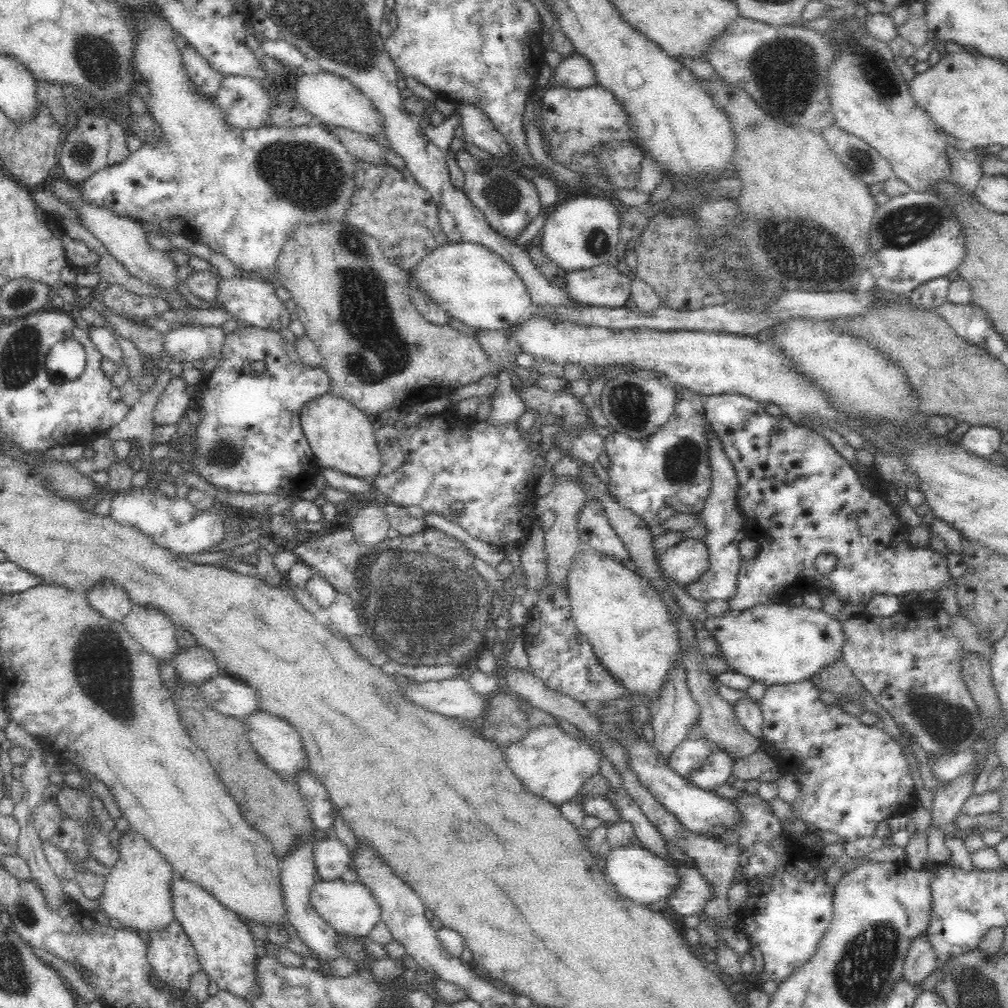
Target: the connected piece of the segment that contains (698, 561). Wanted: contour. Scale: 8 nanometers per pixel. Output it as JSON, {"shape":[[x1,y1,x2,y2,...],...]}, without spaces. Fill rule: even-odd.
{"shape":[[682,539,662,555,661,568,678,586,698,580,709,567,709,548,703,539]]}

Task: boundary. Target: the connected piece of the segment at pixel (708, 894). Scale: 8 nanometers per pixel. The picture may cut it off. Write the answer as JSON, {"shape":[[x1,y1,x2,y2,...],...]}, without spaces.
{"shape":[[679,860,670,861,677,868,680,882,679,887,667,900,667,906,676,910,680,916,699,915,713,897,712,885,698,869,688,867]]}

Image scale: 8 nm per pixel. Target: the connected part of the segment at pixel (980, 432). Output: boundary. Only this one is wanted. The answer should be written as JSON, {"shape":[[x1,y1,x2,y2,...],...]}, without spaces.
{"shape":[[971,426,960,443,968,452,990,458,999,452,1001,432,989,426]]}

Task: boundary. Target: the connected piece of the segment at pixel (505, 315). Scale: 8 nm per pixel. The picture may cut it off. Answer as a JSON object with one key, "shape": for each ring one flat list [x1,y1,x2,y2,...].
{"shape":[[448,242,430,252,413,272,420,291,456,320,482,330,504,330,516,325,532,307,528,288,497,253,476,243]]}

